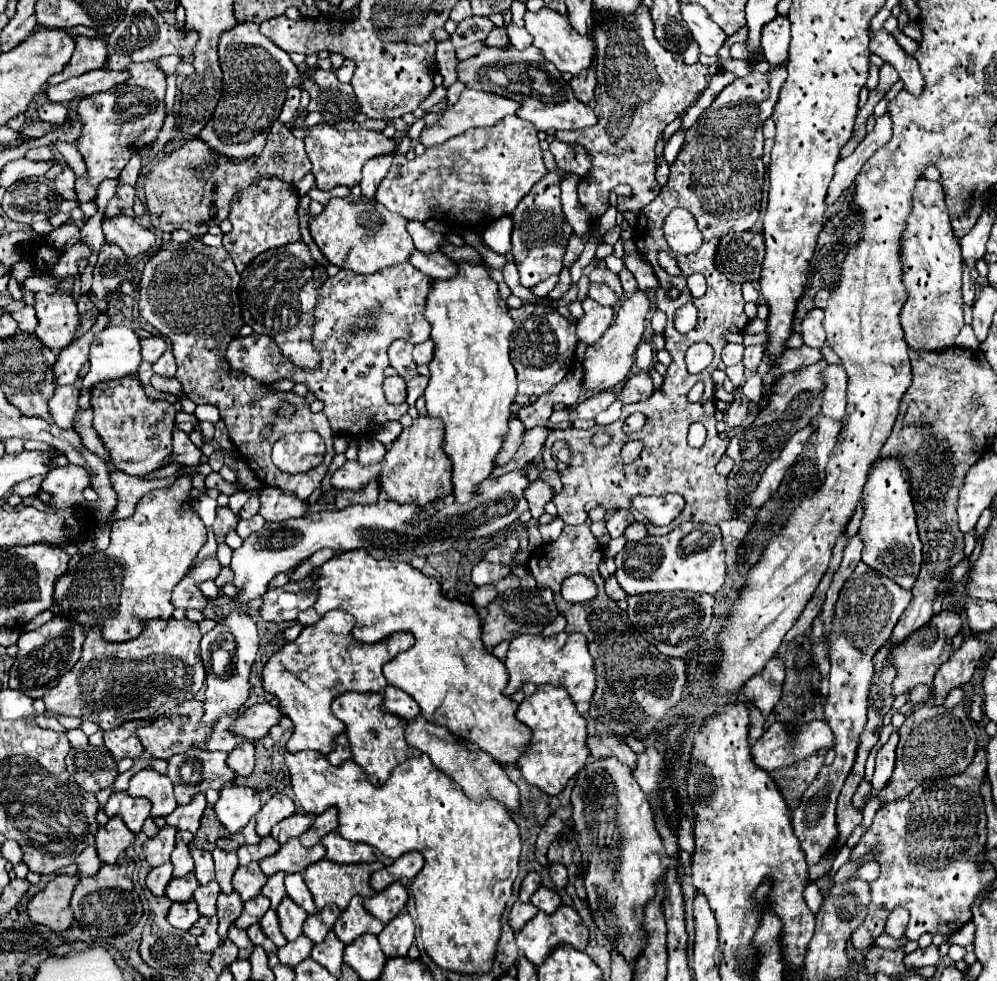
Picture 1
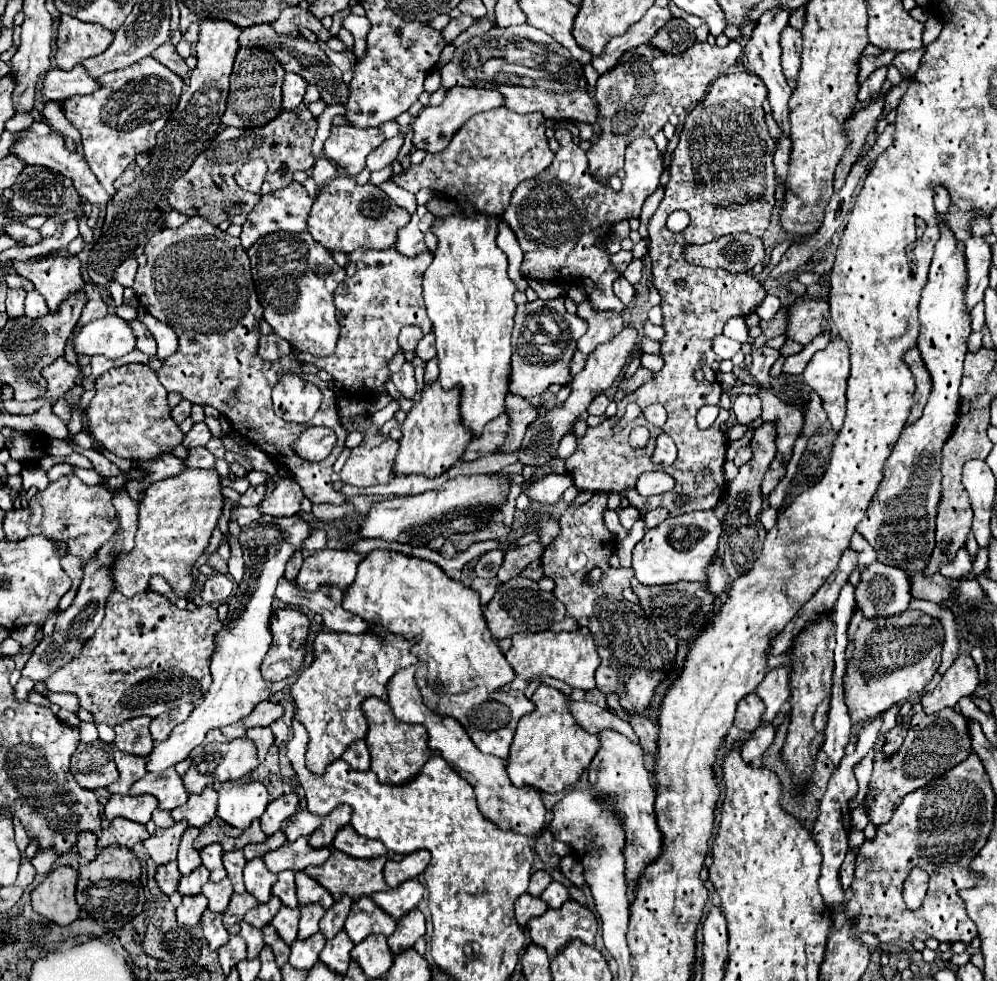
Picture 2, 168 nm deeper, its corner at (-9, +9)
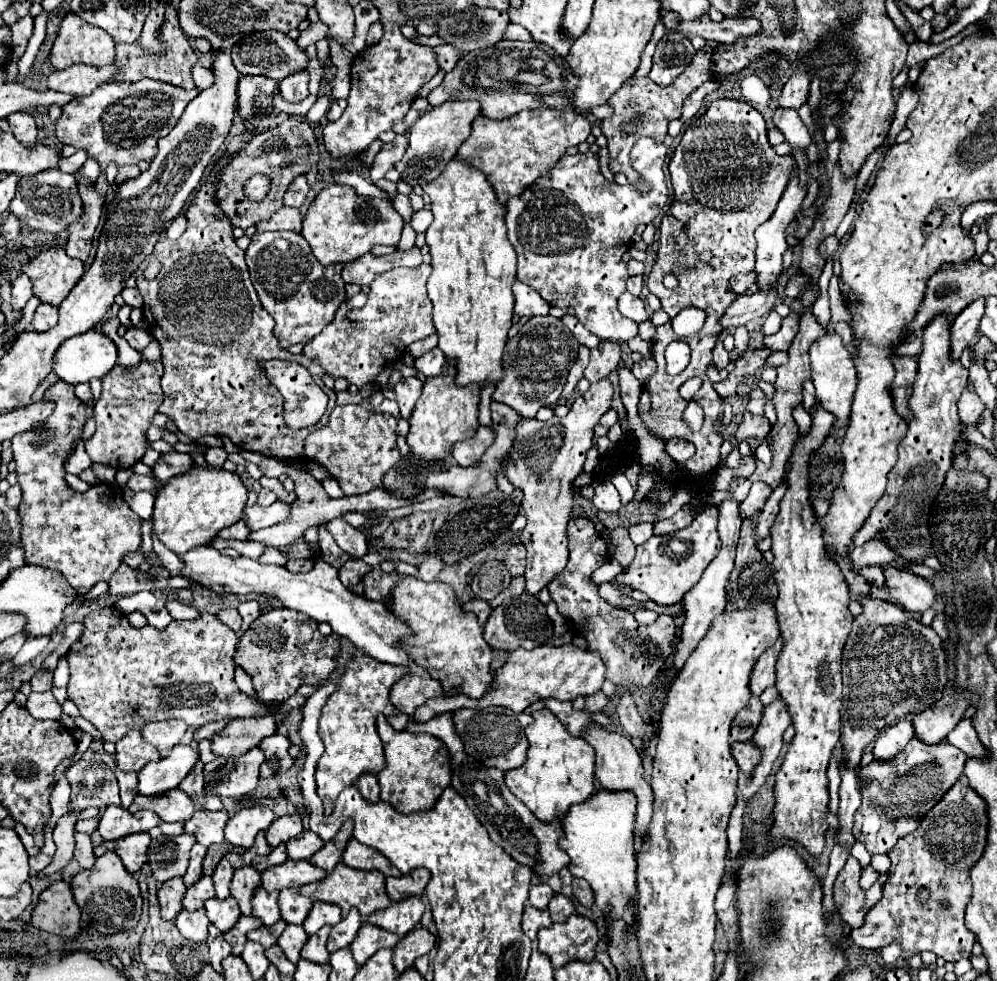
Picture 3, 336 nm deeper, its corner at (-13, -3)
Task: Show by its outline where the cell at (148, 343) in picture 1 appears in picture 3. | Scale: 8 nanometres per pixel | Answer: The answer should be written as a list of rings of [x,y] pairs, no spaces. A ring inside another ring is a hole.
[[[129,328],[125,332],[125,340],[139,352],[143,352],[147,348],[147,344],[153,340],[151,332],[147,328]]]

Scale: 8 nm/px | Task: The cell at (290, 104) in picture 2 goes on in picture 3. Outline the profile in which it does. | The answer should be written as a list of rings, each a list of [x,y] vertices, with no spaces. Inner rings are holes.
[[[297,72],[297,74],[293,74],[293,76],[287,76],[287,78],[279,84],[279,90],[281,90],[281,96],[283,96],[287,102],[301,102],[303,98],[309,96],[307,84],[309,84],[309,74]]]

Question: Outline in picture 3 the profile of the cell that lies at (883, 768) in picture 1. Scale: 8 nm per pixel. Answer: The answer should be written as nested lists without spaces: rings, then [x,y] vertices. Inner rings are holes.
[[[899,720],[899,724],[885,728],[873,746],[875,760],[893,760],[893,756],[897,756],[897,752],[901,752],[911,738],[913,724],[909,720]]]

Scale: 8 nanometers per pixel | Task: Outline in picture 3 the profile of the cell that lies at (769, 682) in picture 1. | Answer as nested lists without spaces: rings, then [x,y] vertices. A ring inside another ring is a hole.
[[[777,698],[775,702],[771,702],[765,710],[763,710],[763,718],[761,724],[753,736],[753,742],[763,748],[763,758],[757,764],[751,784],[745,788],[743,796],[749,800],[753,798],[759,788],[765,784],[765,778],[771,772],[771,766],[775,762],[775,758],[779,756],[781,748],[783,748],[783,732],[787,730],[787,726],[791,724],[791,714],[787,710],[787,704],[783,698]]]

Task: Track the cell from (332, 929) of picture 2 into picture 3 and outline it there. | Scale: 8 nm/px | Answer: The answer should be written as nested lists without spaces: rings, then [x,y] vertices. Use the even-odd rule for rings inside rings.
[[[351,908],[349,914],[331,928],[331,934],[327,940],[327,950],[335,952],[335,950],[349,946],[357,934],[359,926],[361,926],[361,914],[357,912],[357,908]]]

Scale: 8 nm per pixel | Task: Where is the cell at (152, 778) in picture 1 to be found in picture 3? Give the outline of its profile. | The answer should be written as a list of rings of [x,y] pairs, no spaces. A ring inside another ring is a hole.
[[[179,788],[163,792],[159,796],[141,796],[137,794],[129,812],[153,810],[163,822],[185,822],[193,816],[195,804],[193,800]]]

